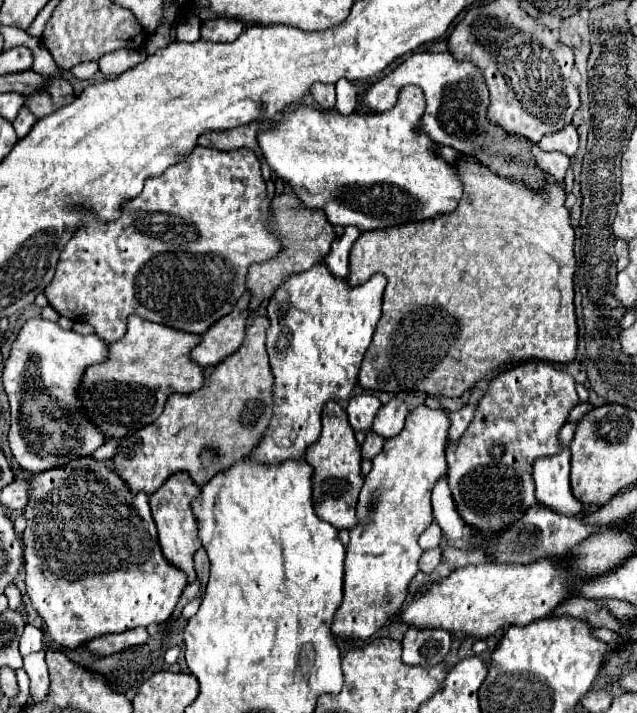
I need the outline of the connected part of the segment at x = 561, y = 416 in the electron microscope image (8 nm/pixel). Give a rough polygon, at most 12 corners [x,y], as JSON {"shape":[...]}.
{"shape":[[499,373],[447,447],[457,511],[497,533],[537,503],[531,463],[559,451],[573,377]]}

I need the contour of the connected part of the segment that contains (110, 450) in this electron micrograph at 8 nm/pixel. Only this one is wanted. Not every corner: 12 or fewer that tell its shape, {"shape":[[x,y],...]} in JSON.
{"shape":[[109,439],[95,451],[97,461],[115,454],[118,441]]}

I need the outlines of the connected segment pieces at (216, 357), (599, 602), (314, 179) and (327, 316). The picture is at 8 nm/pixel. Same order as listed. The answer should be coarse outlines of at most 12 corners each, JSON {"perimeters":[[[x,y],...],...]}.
{"perimeters":[[[239,301],[201,335],[191,359],[209,367],[237,351],[249,309]],[[569,597],[551,615],[619,631],[603,599]],[[297,105],[263,119],[265,163],[331,225],[453,211],[463,185],[419,133],[385,113]],[[325,261],[267,305],[273,417],[257,461],[303,457],[347,399],[387,277]]]}

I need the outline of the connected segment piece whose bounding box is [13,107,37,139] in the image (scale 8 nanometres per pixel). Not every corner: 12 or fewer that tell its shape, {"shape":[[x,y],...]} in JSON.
{"shape":[[21,107],[13,127],[17,137],[23,137],[31,131],[37,119]]}

